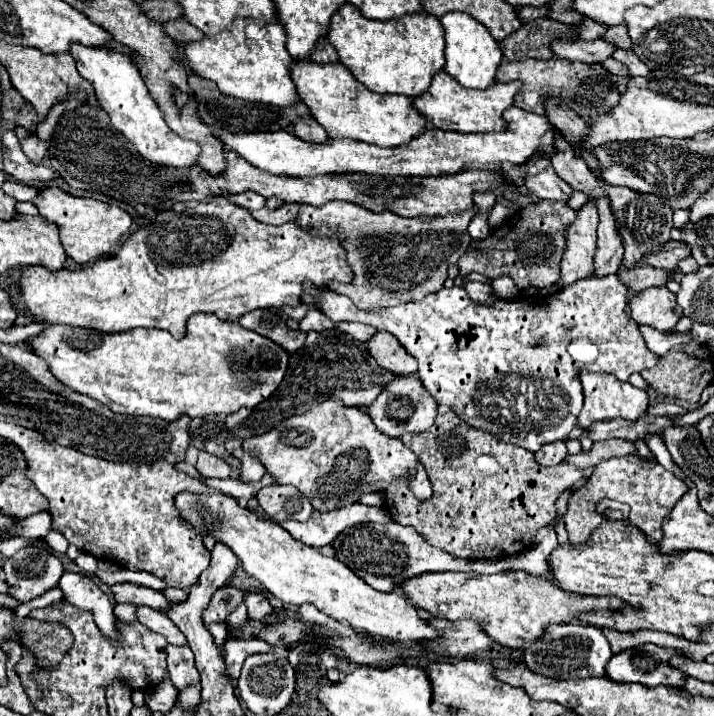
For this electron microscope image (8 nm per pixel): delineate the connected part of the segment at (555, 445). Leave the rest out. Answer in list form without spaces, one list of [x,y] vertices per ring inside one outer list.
[[[551,442],[549,446],[543,446],[539,452],[535,452],[535,460],[541,462],[541,466],[557,466],[567,458],[565,442]]]

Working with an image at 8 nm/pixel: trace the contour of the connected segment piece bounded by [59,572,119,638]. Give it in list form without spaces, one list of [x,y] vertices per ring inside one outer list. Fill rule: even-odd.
[[[65,572],[59,580],[59,588],[67,602],[77,606],[79,610],[87,610],[93,614],[93,620],[101,634],[107,638],[117,638],[117,618],[113,614],[113,604],[109,602],[107,594],[85,574]]]

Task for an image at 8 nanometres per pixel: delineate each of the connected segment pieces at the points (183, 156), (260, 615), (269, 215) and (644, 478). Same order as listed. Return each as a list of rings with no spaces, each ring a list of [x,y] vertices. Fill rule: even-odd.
[[[81,44],[71,46],[71,56],[77,62],[79,74],[95,88],[95,98],[99,100],[99,106],[109,114],[111,124],[137,148],[143,158],[147,158],[155,166],[171,166],[183,170],[197,166],[201,148],[197,146],[197,142],[183,140],[173,134],[173,130],[169,130],[165,116],[161,114],[157,102],[149,98],[149,90],[129,58],[109,48],[87,48]]]
[[[247,592],[245,604],[249,610],[249,618],[255,622],[261,622],[261,620],[265,620],[265,616],[273,614],[273,606],[269,604],[269,600],[261,592]]]
[[[283,204],[277,210],[269,210],[269,208],[261,208],[261,210],[253,210],[251,214],[265,224],[285,224],[293,218],[297,218],[297,210],[301,208],[301,204]]]
[[[629,454],[629,456],[611,458],[607,462],[601,462],[593,470],[587,484],[577,488],[569,498],[567,512],[563,516],[565,528],[569,532],[569,542],[573,546],[581,546],[591,538],[593,530],[599,526],[599,520],[593,520],[593,518],[597,518],[595,506],[603,498],[613,498],[617,502],[629,504],[631,514],[629,514],[627,522],[637,526],[645,536],[649,536],[651,542],[661,542],[663,520],[685,494],[687,494],[687,484],[681,478],[677,478],[671,470],[663,470],[655,458],[649,462],[641,462],[641,458]]]

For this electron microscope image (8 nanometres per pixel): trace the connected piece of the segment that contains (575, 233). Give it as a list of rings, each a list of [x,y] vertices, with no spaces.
[[[595,200],[577,212],[577,220],[567,228],[567,250],[561,260],[559,286],[571,286],[577,280],[591,278],[595,270],[595,248],[597,248],[597,208]]]

